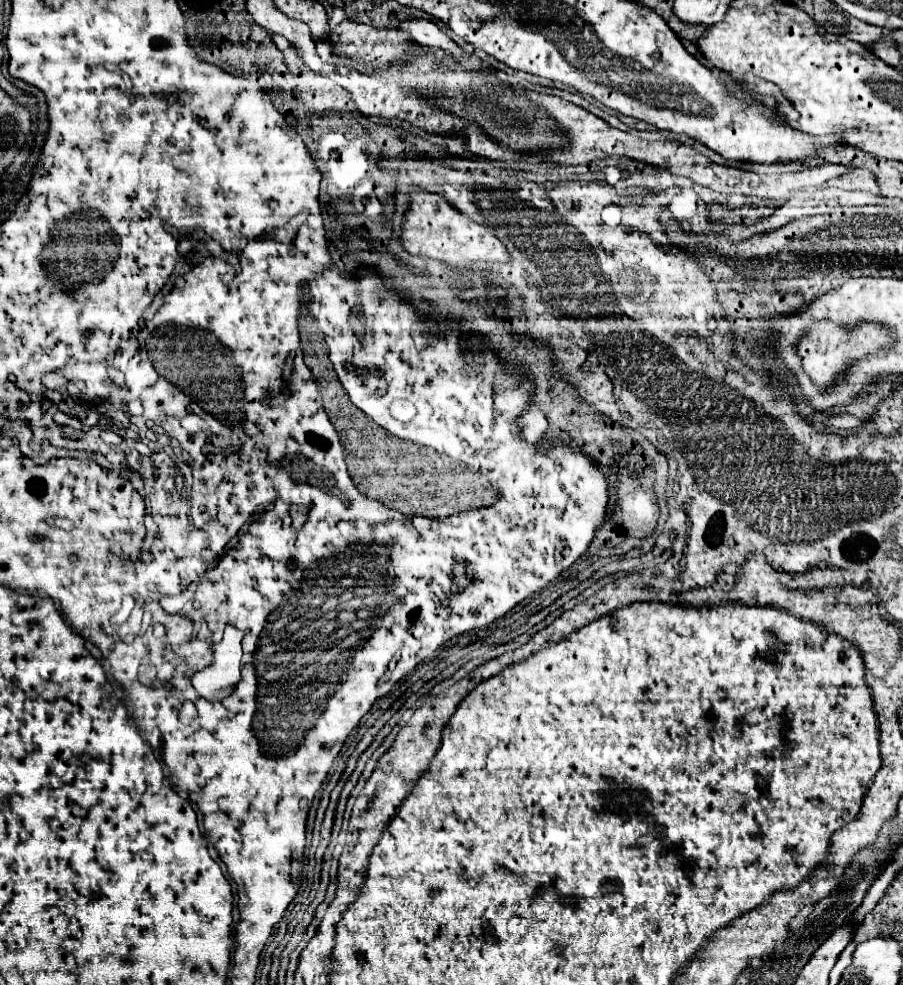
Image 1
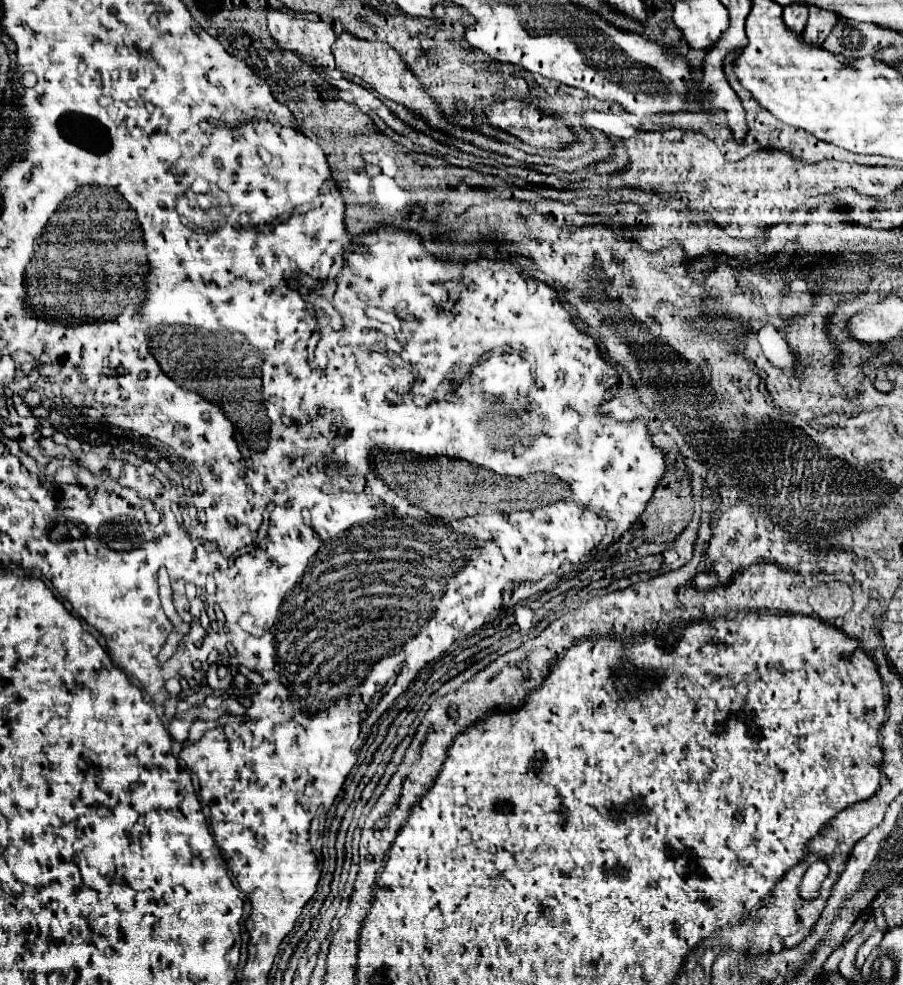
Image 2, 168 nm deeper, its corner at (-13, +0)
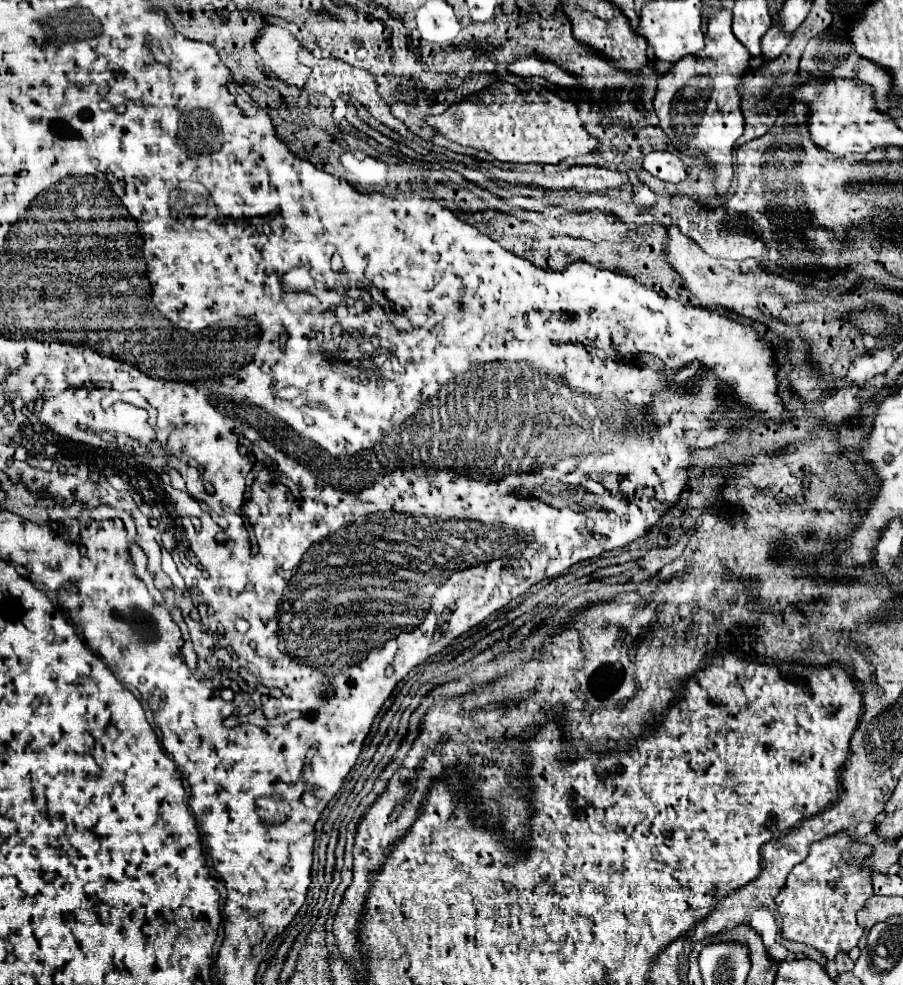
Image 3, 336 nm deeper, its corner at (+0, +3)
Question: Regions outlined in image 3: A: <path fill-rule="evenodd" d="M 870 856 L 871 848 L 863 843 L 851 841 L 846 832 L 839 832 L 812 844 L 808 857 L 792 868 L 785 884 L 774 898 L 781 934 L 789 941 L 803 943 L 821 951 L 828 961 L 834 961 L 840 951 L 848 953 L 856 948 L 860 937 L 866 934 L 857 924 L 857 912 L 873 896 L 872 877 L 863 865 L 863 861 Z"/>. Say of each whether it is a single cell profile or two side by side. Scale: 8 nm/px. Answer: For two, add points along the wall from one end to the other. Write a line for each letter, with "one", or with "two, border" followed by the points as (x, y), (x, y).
A: one

